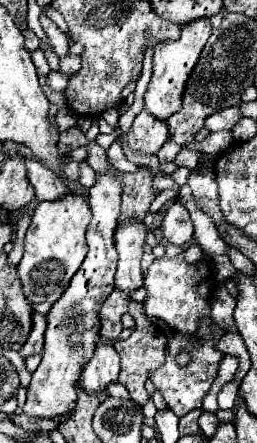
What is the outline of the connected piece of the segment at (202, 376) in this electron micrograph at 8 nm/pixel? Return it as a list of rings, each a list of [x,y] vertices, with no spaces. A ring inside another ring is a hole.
[[[215,326],[215,334],[213,334],[211,338],[203,338],[201,342],[185,342],[185,340],[181,340],[181,338],[169,340],[169,346],[167,346],[167,356],[169,356],[169,358],[165,360],[165,364],[163,364],[159,370],[155,370],[155,372],[151,374],[151,382],[153,382],[155,388],[163,394],[163,398],[165,398],[169,410],[173,410],[179,418],[185,416],[187,412],[191,412],[193,408],[201,408],[203,396],[209,392],[209,388],[211,388],[211,384],[213,384],[213,380],[215,380],[215,376],[217,376],[219,360],[221,360],[221,356],[223,356],[223,354],[217,352],[217,348],[215,348],[215,340],[221,338],[223,334],[225,334],[225,332],[223,332],[219,326]],[[173,344],[175,344],[177,348],[193,348],[193,350],[195,350],[195,352],[189,352],[191,360],[189,360],[187,366],[179,366],[179,364],[177,364],[179,352],[171,352],[171,350],[169,350]]]

